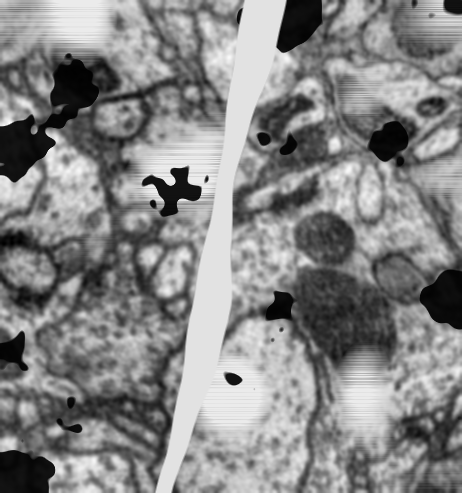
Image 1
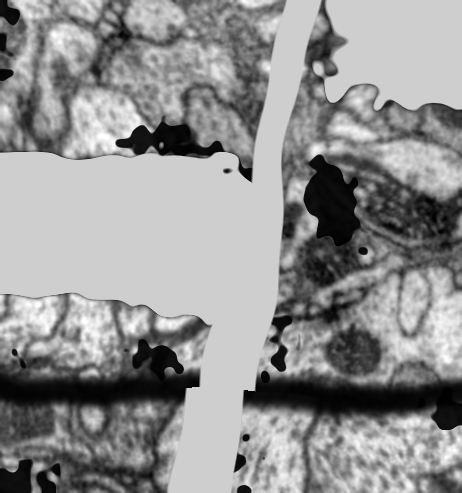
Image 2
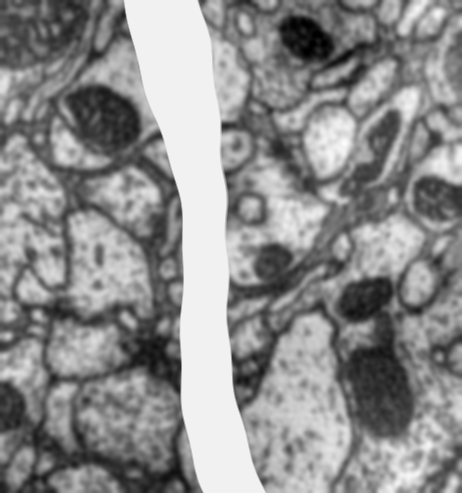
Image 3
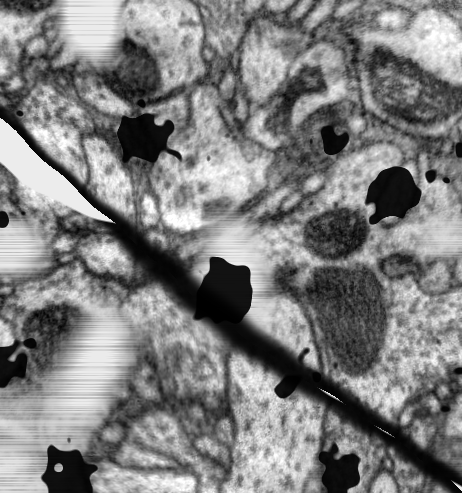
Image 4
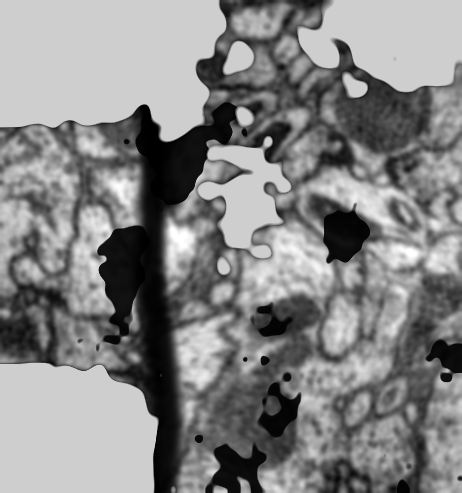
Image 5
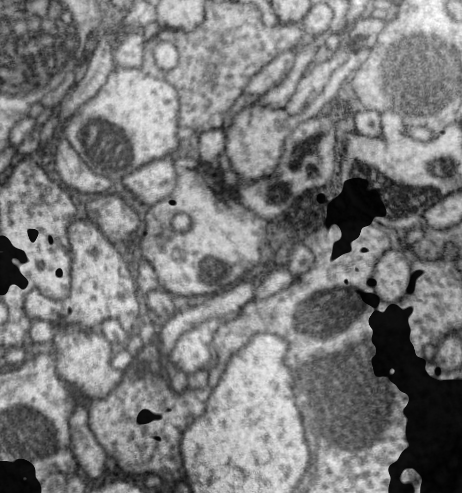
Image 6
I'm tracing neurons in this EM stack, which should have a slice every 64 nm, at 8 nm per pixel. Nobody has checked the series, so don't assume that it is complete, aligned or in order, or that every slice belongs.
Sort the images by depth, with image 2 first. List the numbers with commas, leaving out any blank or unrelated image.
2, 1, 4, 6, 3, 5

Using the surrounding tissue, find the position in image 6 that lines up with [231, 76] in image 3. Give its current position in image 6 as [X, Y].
[153, 109]

